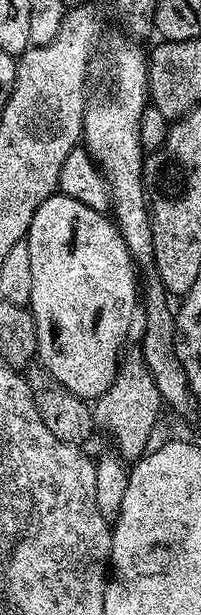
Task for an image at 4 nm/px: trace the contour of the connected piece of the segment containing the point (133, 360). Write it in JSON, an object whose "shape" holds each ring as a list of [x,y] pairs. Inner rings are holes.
{"shape":[[[136,350],[127,356],[128,353],[117,363],[114,382],[110,382],[108,389],[94,402],[94,424],[99,431],[101,428],[112,435],[112,440],[116,443],[115,451],[125,461],[135,462],[153,443],[151,440],[152,431],[156,428],[156,411],[161,411],[162,401],[143,356]]]}

